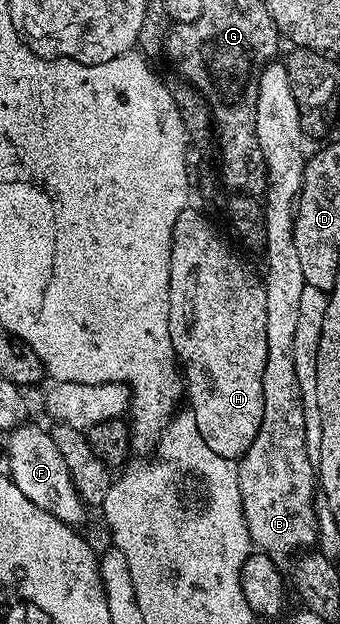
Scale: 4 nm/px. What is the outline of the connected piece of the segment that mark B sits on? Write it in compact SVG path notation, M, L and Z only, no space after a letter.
M273 60L260 71L260 79L258 80L258 108L254 116L254 124L256 125L256 135L258 136L258 144L260 151L264 157L264 163L268 169L268 186L264 189L262 202L264 207L264 231L266 232L266 240L264 241L264 249L262 257L268 265L268 271L263 271L262 281L264 291L266 292L266 372L262 372L262 396L264 397L264 407L262 408L262 424L258 428L258 436L254 436L254 444L250 444L250 448L238 460L236 471L238 472L238 492L242 492L242 512L246 520L246 528L248 535L252 538L253 547L259 548L263 553L269 554L271 558L277 560L291 559L297 552L307 551L309 548L315 547L318 542L318 531L316 528L316 499L318 497L318 470L314 463L310 460L310 456L306 452L306 436L304 428L306 426L305 417L302 416L302 392L298 392L298 376L294 372L294 327L298 325L298 307L300 306L302 297L302 288L306 285L302 276L302 264L298 261L298 248L294 244L292 237L294 236L294 220L296 219L296 203L300 197L300 189L302 188L302 180L304 179L304 164L306 161L306 153L304 154L303 142L306 142L306 135L300 117L298 116L298 104L294 104L294 92L290 92L290 76L286 72L283 61Z

